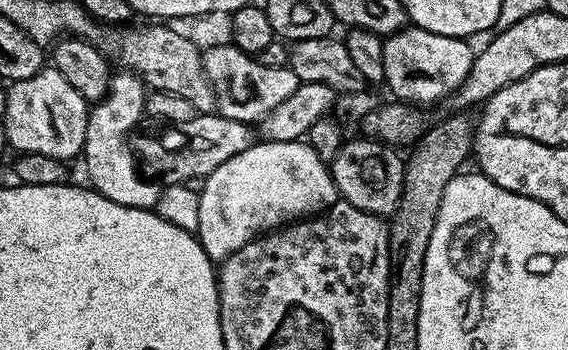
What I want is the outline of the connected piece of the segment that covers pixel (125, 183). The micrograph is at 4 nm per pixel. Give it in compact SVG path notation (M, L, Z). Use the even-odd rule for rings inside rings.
M123 69L117 70L112 76L108 91L89 110L86 141L82 152L91 190L118 205L143 211L155 208L162 190L161 184L151 183L140 176L140 171L136 168L138 159L130 142L130 136L137 130L135 127L139 125L140 118L145 118L145 98L146 87L140 76Z

